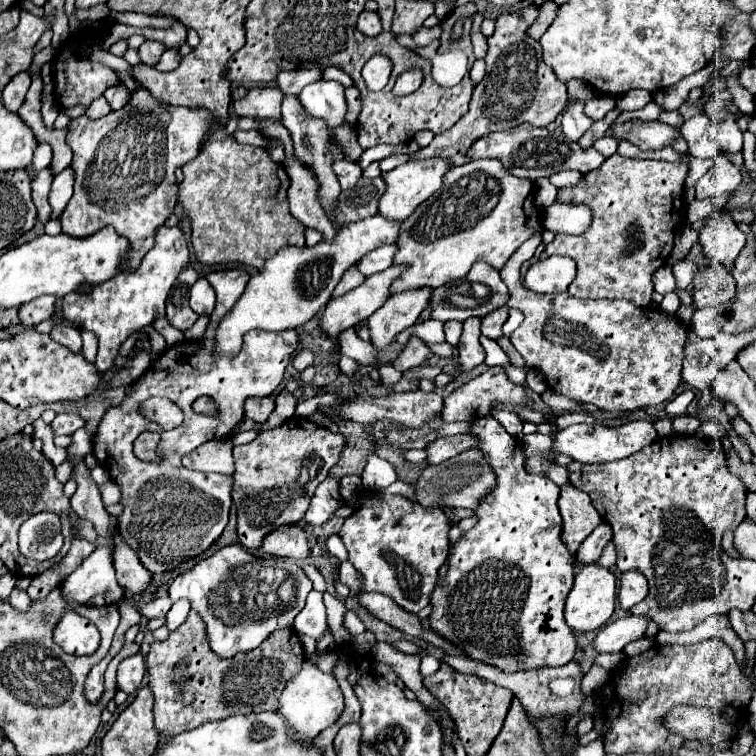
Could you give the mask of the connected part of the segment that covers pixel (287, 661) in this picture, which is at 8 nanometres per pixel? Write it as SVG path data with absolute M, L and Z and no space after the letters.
M191 610L187 620L173 630L167 640L151 644L147 654L149 690L155 700L153 714L155 728L159 732L159 746L177 734L211 720L223 720L233 714L277 710L285 684L299 674L301 666L303 644L291 626L275 630L259 648L251 652L221 658L211 650L199 614Z

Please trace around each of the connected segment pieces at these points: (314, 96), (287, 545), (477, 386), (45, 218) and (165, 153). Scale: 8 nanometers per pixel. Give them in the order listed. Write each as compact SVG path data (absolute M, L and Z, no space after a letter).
M317 80L309 86L305 86L299 94L299 100L303 100L303 106L307 112L327 120L327 126L331 130L339 126L345 118L345 88L339 82L325 82Z
M285 524L271 530L271 534L263 538L259 552L269 556L303 560L309 554L309 548L307 548L303 528L299 524Z
M491 366L487 368L487 372L483 372L481 376L473 378L471 382L459 386L457 390L453 390L447 398L445 398L445 408L443 408L443 420L445 422L459 422L459 420L471 420L471 414L475 418L483 418L491 412L491 408L495 404L505 404L513 410L525 406L527 402L527 392L523 386L517 386L513 384L507 374L505 374L505 368L503 366Z
M45 168L41 170L35 180L33 180L33 204L37 206L37 216L39 216L39 222L45 224L49 222L49 216L51 216L51 206L49 206L49 192L51 192L51 172Z
M135 82L135 90L129 92L131 102L127 102L121 110L111 112L107 118L89 120L89 118L75 118L69 124L67 144L73 150L73 170L75 170L75 190L73 198L67 202L61 224L63 232L71 236L83 236L93 234L93 230L99 230L99 226L111 224L115 230L129 238L133 250L131 250L131 266L129 270L135 270L139 266L141 258L151 250L155 244L157 228L163 226L163 222L173 214L175 200L177 200L177 180L175 170L183 166L185 162L193 160L207 142L207 136L221 128L221 118L215 116L209 108L187 108L187 106L169 106L163 102L157 102L151 92Z

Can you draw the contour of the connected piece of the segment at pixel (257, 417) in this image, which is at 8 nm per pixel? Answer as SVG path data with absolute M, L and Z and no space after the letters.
M247 398L245 400L245 416L255 422L265 422L273 410L273 398Z

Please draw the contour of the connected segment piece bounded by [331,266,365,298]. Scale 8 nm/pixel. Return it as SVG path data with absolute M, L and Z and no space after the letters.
M351 266L349 270L345 270L345 272L343 272L343 276L341 276L339 284L335 286L335 290L333 290L331 298L335 298L335 296L341 296L341 294L349 292L351 288L355 288L355 286L363 284L363 280L365 280L365 278L363 278L363 274L357 270L357 266Z

